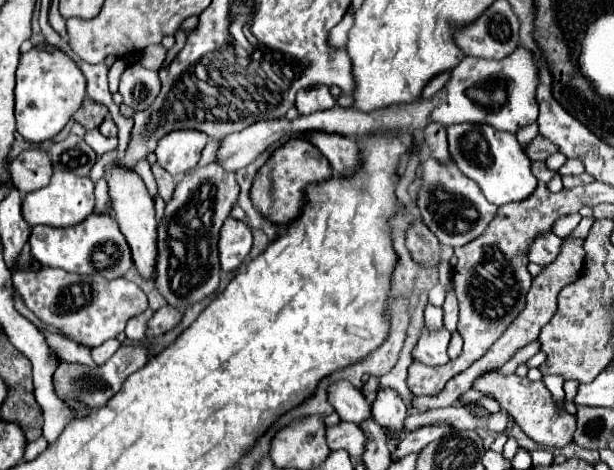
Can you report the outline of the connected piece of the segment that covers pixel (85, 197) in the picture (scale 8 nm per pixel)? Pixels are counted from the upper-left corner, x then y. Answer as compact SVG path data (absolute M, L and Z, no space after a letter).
M56 171L50 185L44 189L32 191L22 201L22 215L30 227L34 225L52 225L52 227L70 227L84 221L94 211L94 183L90 177L78 177L70 171Z

